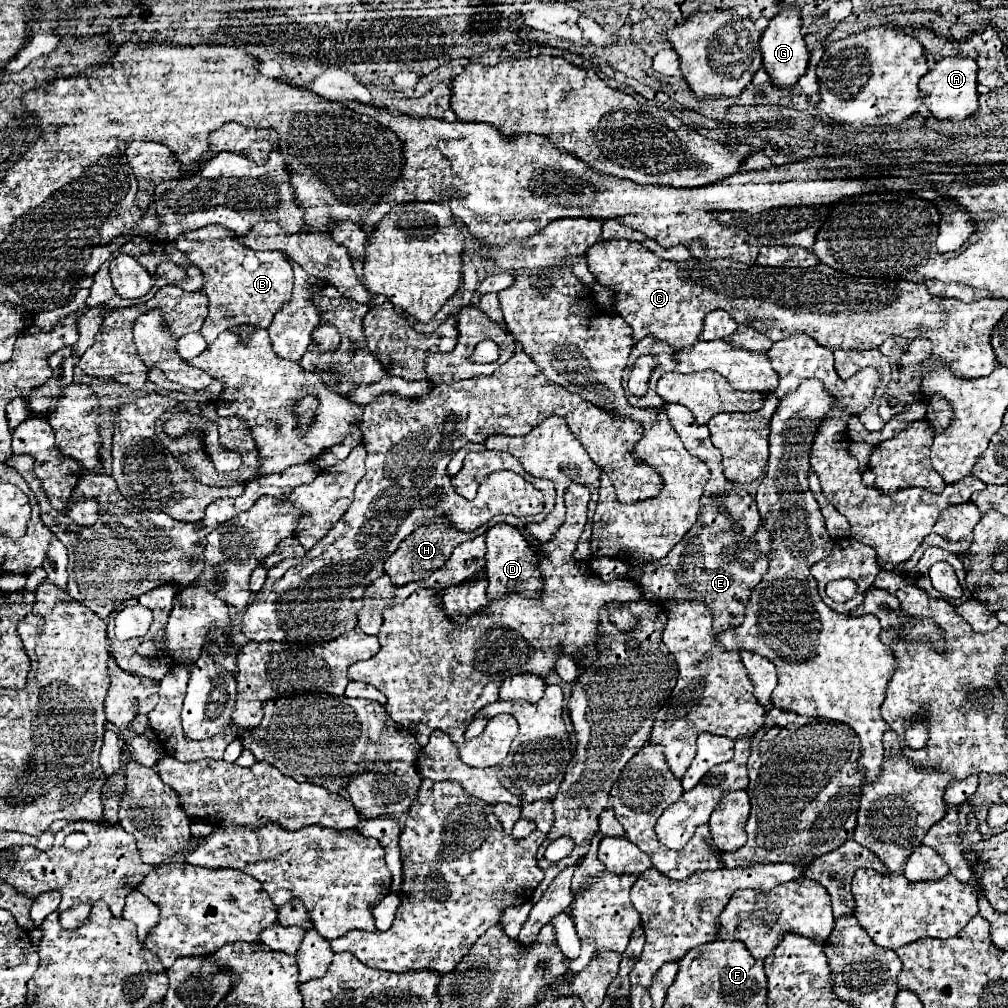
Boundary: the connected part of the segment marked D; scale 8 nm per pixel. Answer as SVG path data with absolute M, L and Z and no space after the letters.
M495 524L493 528L487 530L487 576L489 576L489 586L487 586L487 596L491 600L503 598L505 594L509 594L511 590L517 590L521 594L525 594L527 598L539 598L543 592L543 578L539 574L537 568L537 556L533 552L533 548L529 546L527 540L523 540L523 536L519 534L519 530L515 526L509 524Z

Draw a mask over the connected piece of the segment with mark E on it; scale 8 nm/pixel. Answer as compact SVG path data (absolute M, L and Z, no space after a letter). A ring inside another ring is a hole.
M665 404L669 420L679 434L681 442L693 456L701 458L711 472L711 478L705 484L705 492L701 496L701 510L695 526L685 534L685 538L669 552L667 558L651 564L643 564L637 572L631 570L629 576L637 578L647 600L697 600L705 602L713 610L713 628L715 632L725 632L727 628L737 628L743 622L747 600L751 598L753 588L759 584L763 574L767 572L769 560L757 558L751 568L739 564L733 554L733 546L741 546L755 536L759 526L759 512L755 500L739 486L723 478L721 452L709 440L709 428L695 422L693 414L679 404ZM723 548L729 552L723 554Z

